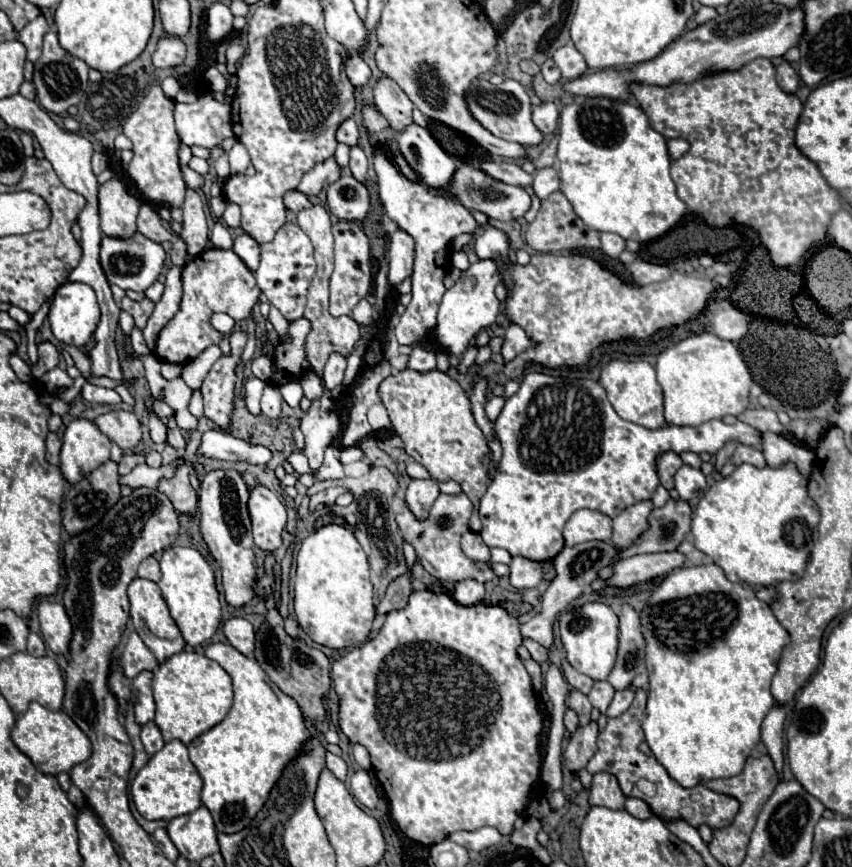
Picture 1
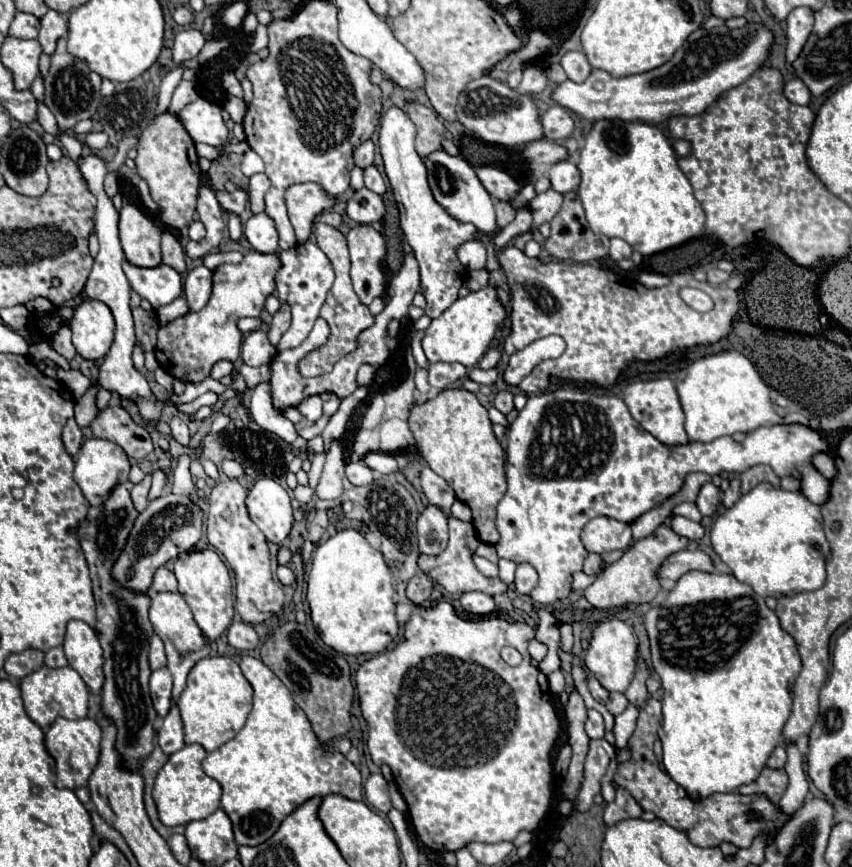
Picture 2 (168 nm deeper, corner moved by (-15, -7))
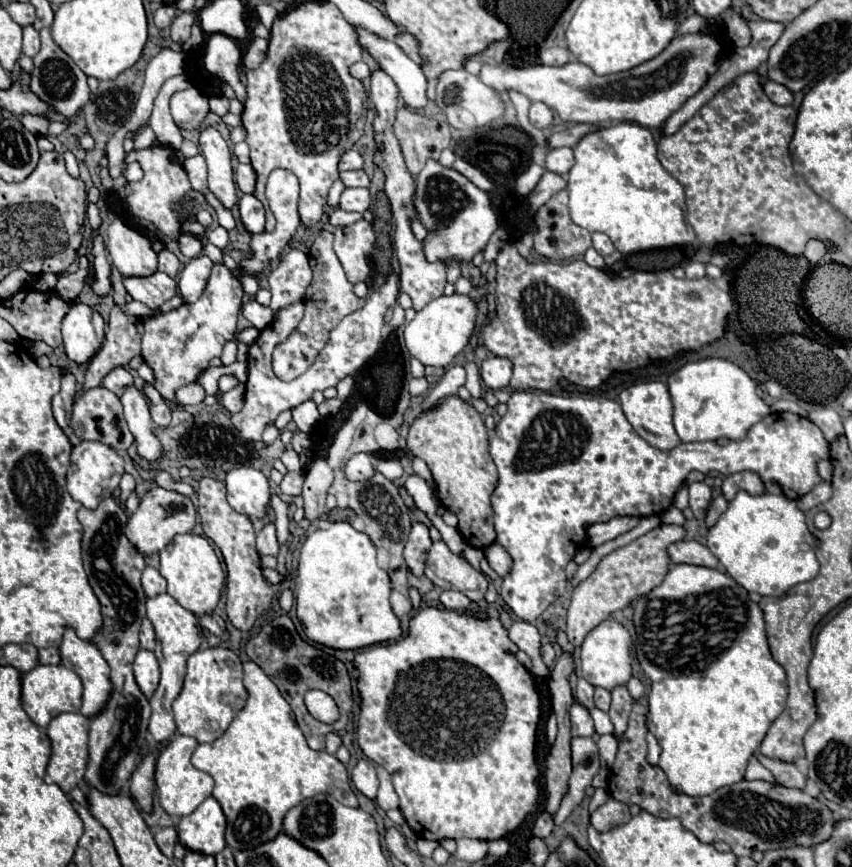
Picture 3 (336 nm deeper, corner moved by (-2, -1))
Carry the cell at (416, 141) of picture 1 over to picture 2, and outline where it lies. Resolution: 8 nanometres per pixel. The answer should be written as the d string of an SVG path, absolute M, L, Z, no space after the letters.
M434 151L430 157L424 159L424 165L428 169L428 183L434 193L434 199L460 223L472 223L478 231L478 235L498 235L500 229L496 225L496 211L492 197L488 191L484 191L484 185L476 177L474 169L462 159L462 157L452 157L446 151Z

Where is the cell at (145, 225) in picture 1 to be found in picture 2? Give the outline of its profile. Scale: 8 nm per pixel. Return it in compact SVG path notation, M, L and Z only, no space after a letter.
M168 231L162 233L162 261L164 265L176 269L178 273L186 271L186 261L184 261L184 249L176 241L176 237Z

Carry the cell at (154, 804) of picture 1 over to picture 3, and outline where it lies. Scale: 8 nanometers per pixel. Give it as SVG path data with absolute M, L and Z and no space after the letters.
M177 733L157 757L157 763L155 763L157 797L165 813L169 813L171 817L183 817L193 813L213 791L213 779L191 765L191 755L197 745L199 743L193 737L185 737Z

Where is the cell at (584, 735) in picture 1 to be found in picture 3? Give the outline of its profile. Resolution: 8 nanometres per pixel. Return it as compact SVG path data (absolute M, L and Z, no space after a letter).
M575 737L571 741L573 749L573 773L569 779L569 789L563 795L561 807L555 815L555 825L561 825L571 811L583 801L585 789L591 785L591 779L599 771L599 753L591 737Z

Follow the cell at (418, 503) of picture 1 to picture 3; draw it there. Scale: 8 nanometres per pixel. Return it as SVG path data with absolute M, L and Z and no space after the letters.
M413 523L411 525L411 533L409 533L409 539L407 539L407 545L405 545L405 561L411 569L413 575L423 575L423 565L425 565L425 557L427 557L427 551L431 547L431 537L429 537L429 527L425 523Z

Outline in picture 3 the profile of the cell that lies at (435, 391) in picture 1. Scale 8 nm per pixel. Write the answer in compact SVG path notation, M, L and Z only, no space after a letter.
M449 395L437 407L421 411L409 427L407 447L431 469L437 497L441 505L459 517L459 531L467 545L485 549L493 543L495 529L493 523L489 523L493 517L489 497L497 485L497 469L489 455L483 417L473 409L473 405L457 395Z

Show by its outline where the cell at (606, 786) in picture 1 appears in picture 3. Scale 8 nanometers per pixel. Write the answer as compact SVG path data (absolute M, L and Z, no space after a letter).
M613 797L591 813L591 825L597 831L607 831L607 829L611 829L615 825L627 823L629 819L631 819L629 807L625 803L621 803L621 801L617 801L617 799L613 799Z

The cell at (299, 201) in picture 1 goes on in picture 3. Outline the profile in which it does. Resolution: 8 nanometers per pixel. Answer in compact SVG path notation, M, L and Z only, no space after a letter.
M333 209L331 215L329 215L329 223L335 225L335 227L351 225L351 223L355 223L355 221L359 221L359 219L363 219L363 215L359 215L359 213L345 213L345 211L341 211L341 209Z

